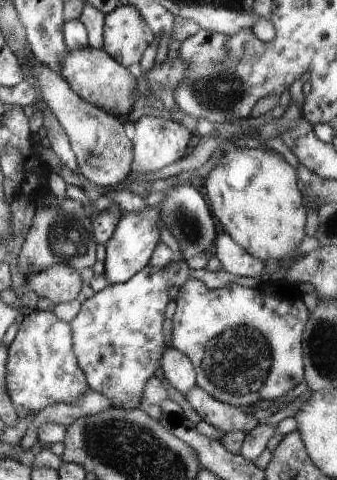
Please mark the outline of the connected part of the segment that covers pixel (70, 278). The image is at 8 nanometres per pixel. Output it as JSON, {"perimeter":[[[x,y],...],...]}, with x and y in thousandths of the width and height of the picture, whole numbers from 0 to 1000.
{"perimeter":[[[193,550],[157,554],[125,567],[86,567],[74,579],[86,606],[145,623],[166,638],[226,623],[249,594],[237,565]]]}

